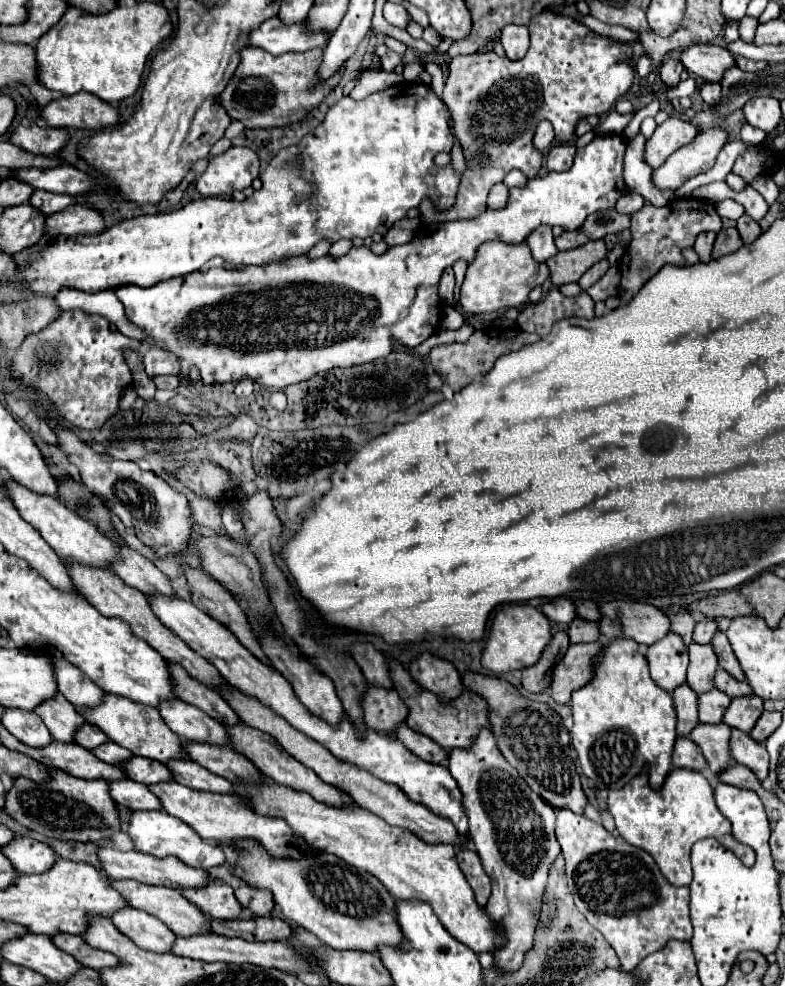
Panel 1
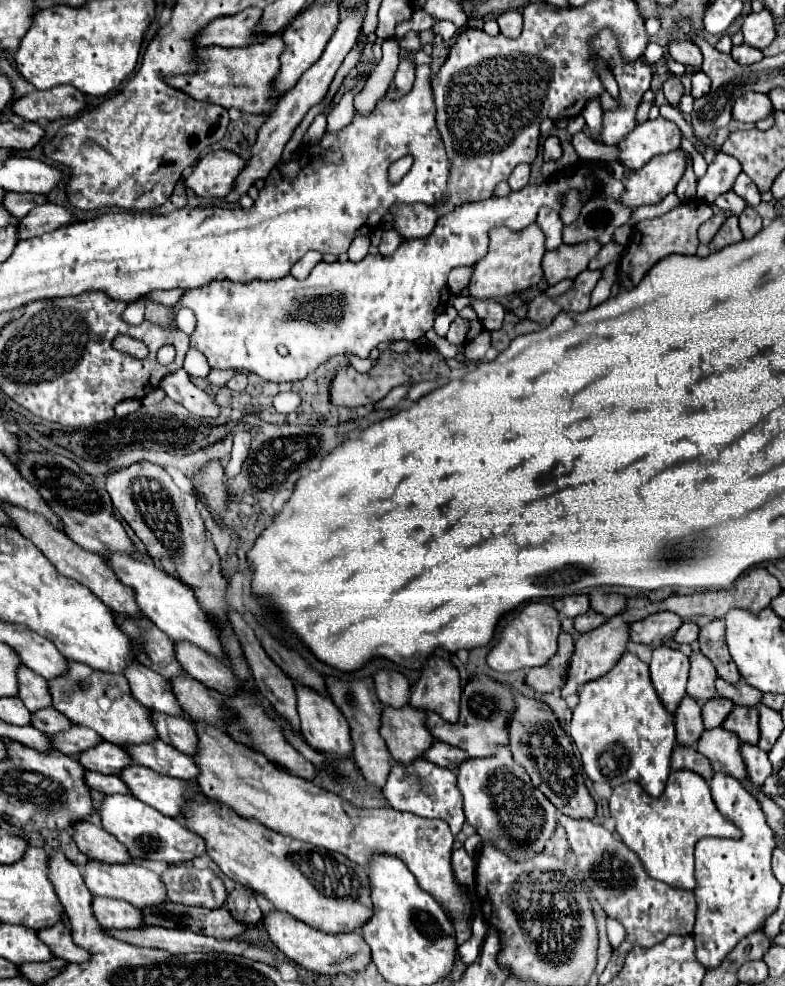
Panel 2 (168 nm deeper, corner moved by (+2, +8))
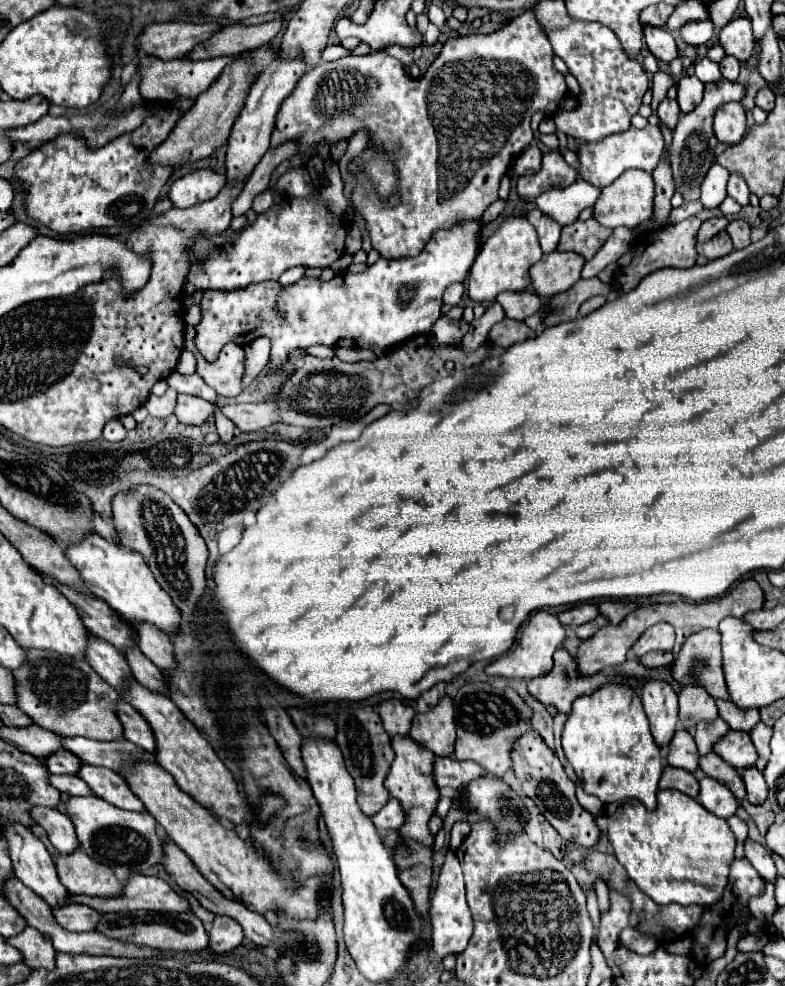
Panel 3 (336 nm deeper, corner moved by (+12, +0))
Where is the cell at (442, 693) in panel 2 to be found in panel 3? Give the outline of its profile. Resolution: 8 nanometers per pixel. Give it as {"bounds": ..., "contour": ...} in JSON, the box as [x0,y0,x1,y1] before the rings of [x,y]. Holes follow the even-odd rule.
{"bounds":[409,694,455,756],"contour":[[[443,694],[439,702],[429,706],[425,714],[415,714],[409,736],[435,752],[435,756],[451,756],[455,744],[453,700]]]}

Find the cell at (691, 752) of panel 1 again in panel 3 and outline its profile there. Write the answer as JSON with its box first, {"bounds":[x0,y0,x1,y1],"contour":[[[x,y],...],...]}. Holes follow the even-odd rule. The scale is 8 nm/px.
{"bounds":[659,766,699,798],"contour":[[[665,766],[661,782],[659,782],[659,788],[661,790],[673,788],[673,790],[679,790],[679,792],[691,796],[691,798],[697,798],[697,794],[699,794],[699,780],[689,770],[675,768],[675,766]]]}

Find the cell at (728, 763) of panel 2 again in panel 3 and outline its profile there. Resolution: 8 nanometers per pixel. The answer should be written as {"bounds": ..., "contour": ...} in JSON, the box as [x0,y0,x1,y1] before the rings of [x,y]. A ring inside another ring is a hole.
{"bounds":[699,752,745,800],"contour":[[[709,752],[699,758],[699,770],[705,772],[709,778],[715,778],[717,782],[725,784],[735,794],[737,800],[745,798],[745,784],[741,780],[741,774],[715,752]]]}

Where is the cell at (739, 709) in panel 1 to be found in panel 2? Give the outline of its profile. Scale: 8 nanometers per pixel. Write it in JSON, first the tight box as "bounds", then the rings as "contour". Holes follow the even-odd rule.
{"bounds":[723,706,759,744],"contour":[[[735,706],[729,718],[723,722],[723,728],[737,734],[741,742],[745,744],[757,744],[759,742],[759,724],[757,724],[757,708],[745,708]]]}

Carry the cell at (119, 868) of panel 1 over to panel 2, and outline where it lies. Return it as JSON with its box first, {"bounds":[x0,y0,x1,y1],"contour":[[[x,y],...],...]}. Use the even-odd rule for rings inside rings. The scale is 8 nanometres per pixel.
{"bounds":[71,820,131,864],"contour":[[[89,820],[75,822],[71,836],[73,836],[77,848],[89,858],[95,858],[101,862],[111,862],[111,864],[121,864],[121,862],[131,860],[125,846],[121,846],[121,842],[117,842],[117,838],[113,838],[101,826],[91,824]]]}

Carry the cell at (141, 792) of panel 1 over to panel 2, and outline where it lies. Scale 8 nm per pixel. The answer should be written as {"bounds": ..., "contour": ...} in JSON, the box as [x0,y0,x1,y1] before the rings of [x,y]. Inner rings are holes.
{"bounds":[85,772,127,794],"contour":[[[85,772],[85,784],[93,790],[99,790],[103,794],[127,794],[127,786],[113,774],[101,774],[101,772]]]}

